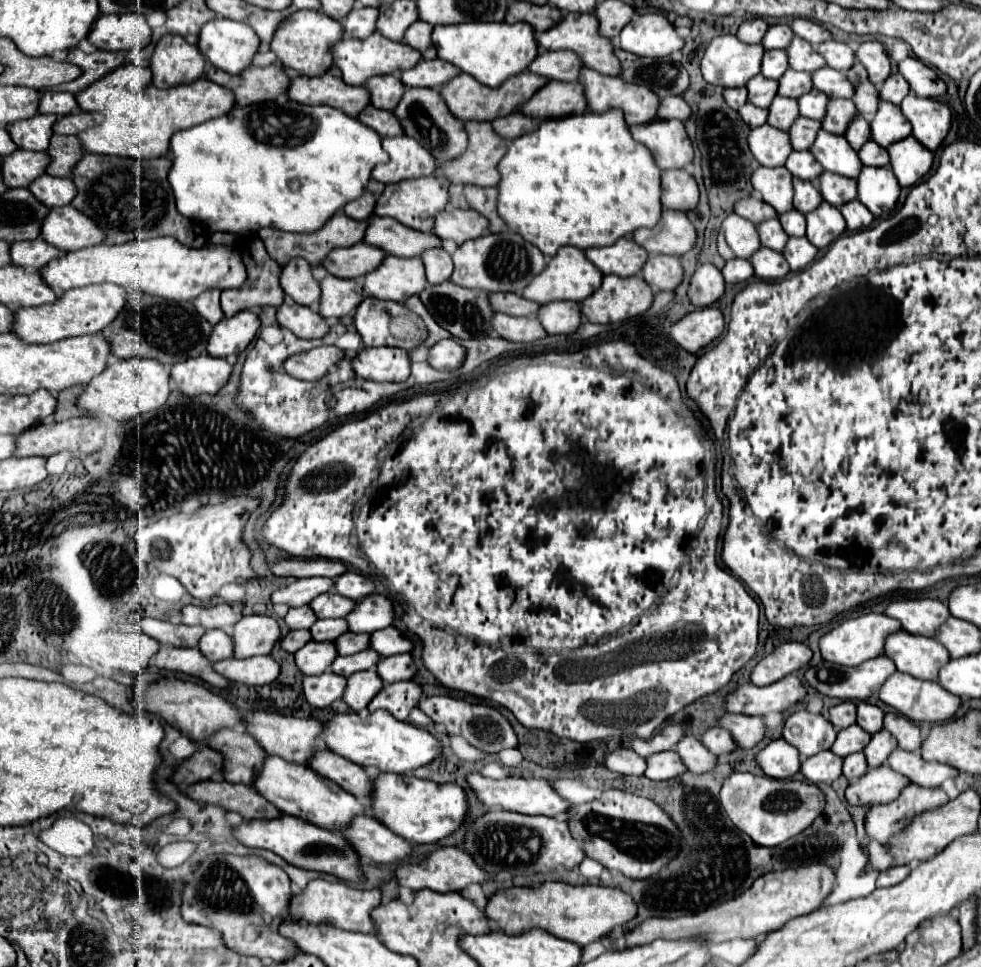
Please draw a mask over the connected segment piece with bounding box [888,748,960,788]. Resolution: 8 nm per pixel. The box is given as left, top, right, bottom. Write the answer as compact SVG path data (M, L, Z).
M900 748L894 750L894 754L888 758L888 764L892 770L910 778L910 782L924 788L940 788L944 780L956 778L960 774L956 768L948 764L926 762L918 752L906 752Z

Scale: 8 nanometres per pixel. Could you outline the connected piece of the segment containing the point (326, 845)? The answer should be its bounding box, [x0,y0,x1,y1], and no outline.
[232,814,362,882]

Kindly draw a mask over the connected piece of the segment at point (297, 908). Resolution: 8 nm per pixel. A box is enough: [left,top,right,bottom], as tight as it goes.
[290,878,382,932]

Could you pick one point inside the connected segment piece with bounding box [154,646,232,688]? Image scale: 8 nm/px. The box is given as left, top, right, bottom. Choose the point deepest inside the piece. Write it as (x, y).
(191, 661)

